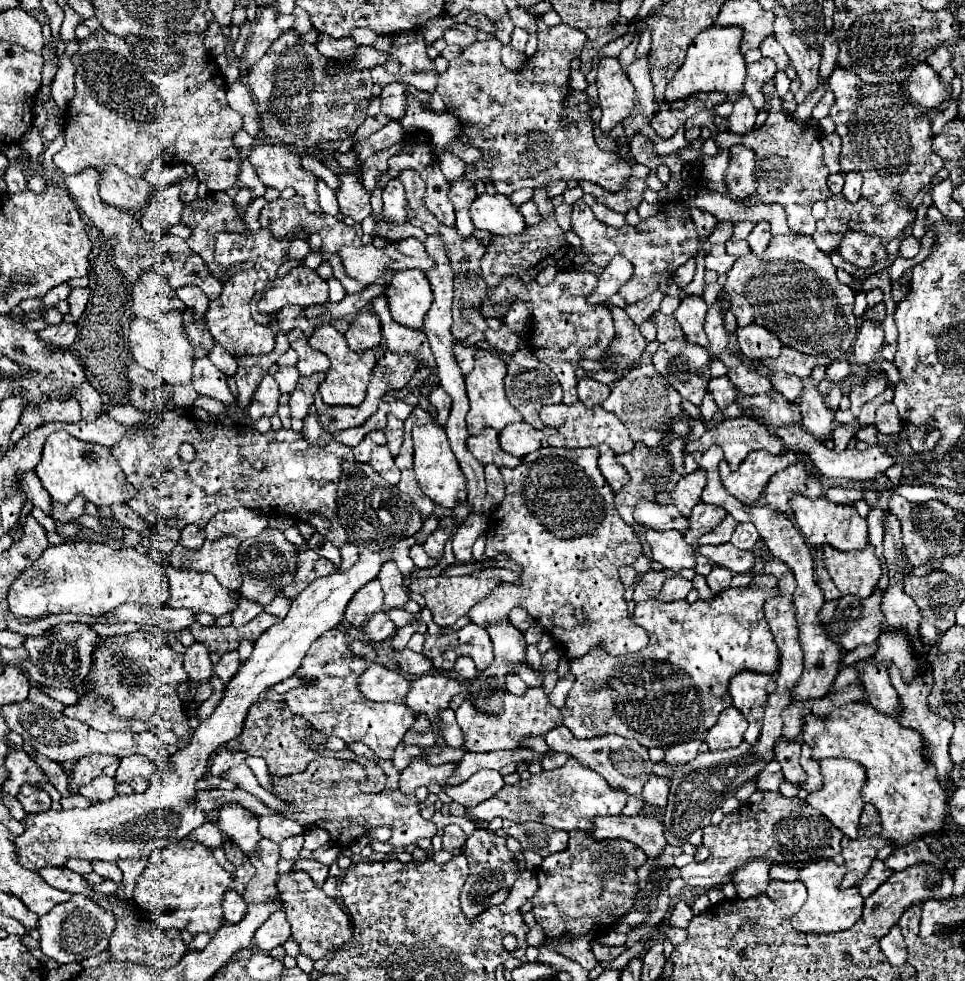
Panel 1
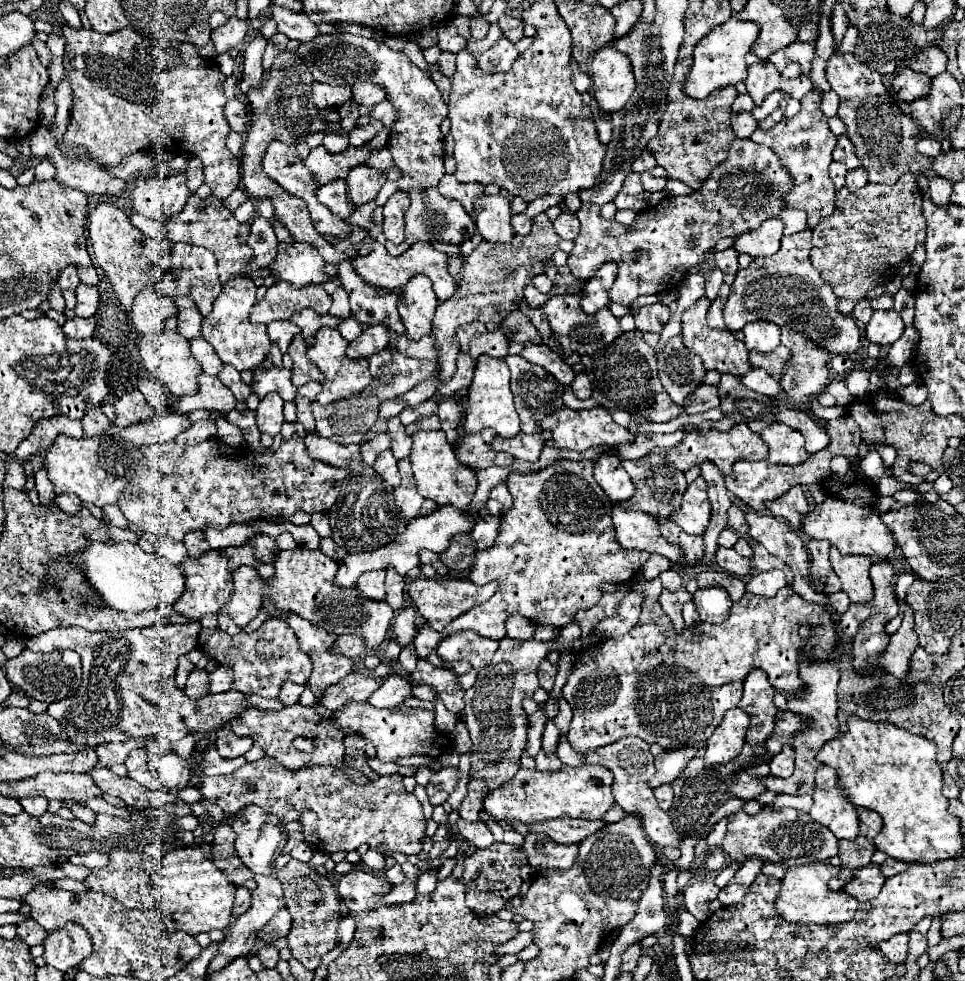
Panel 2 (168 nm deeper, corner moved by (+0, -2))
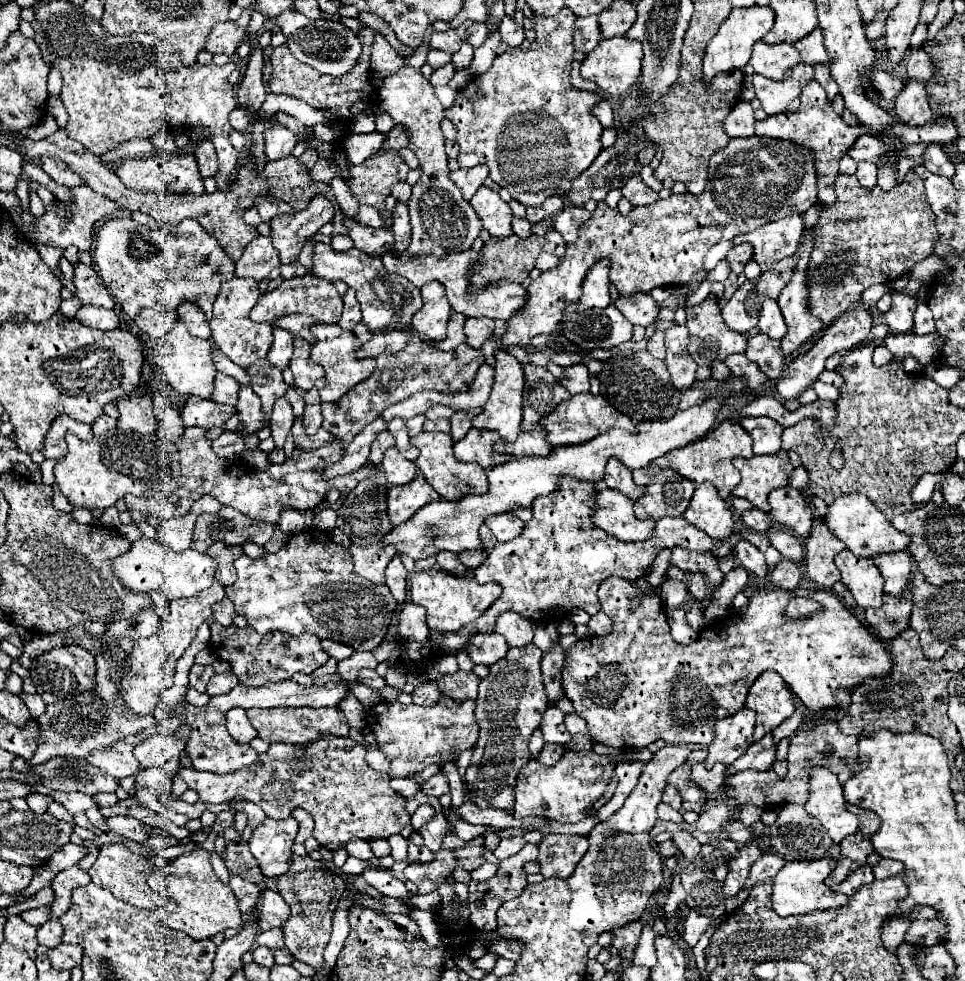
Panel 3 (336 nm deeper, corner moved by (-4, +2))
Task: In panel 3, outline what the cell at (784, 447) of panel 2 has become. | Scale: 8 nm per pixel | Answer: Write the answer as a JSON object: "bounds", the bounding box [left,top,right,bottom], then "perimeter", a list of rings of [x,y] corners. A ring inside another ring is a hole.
{"bounds":[739,416,781,454],"perimeter":[[[743,416],[739,424],[749,432],[753,438],[753,452],[755,454],[775,454],[781,452],[781,426],[771,418],[751,418]]]}

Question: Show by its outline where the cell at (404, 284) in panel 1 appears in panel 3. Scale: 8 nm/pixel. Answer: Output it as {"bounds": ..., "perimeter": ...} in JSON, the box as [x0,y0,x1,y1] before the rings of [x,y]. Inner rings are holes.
{"bounds":[413,282,451,340],"perimeter":[[[429,282],[421,290],[423,308],[413,316],[413,328],[431,336],[433,340],[443,340],[447,336],[447,320],[451,316],[451,304],[445,296],[445,288],[439,282]]]}

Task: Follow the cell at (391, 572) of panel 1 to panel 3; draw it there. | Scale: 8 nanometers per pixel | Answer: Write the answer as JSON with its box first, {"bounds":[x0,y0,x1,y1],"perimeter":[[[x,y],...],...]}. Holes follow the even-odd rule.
{"bounds":[385,556,407,604],"perimeter":[[[395,556],[389,562],[389,566],[385,570],[385,584],[389,586],[389,590],[397,598],[397,602],[403,604],[407,598],[407,570],[399,556]]]}

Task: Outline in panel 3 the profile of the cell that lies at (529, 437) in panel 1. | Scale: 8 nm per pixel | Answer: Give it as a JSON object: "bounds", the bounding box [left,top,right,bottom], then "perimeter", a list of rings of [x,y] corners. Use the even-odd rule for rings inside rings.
{"bounds":[495,430,551,456],"perimeter":[[[531,430],[521,432],[515,442],[499,440],[499,444],[495,444],[495,452],[511,456],[549,456],[551,444],[545,440],[545,430]]]}

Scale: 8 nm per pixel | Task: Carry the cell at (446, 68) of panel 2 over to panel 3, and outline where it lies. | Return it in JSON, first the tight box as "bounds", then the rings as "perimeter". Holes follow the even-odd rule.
{"bounds":[431,64,453,86],"perimeter":[[[447,64],[447,66],[443,66],[443,68],[439,68],[439,70],[435,70],[433,74],[431,74],[431,84],[433,86],[445,86],[451,78],[453,78],[453,66],[451,64]]]}

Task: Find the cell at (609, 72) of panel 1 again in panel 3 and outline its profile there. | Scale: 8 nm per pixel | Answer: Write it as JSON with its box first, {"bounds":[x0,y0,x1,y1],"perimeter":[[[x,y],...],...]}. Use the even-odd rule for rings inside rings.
{"bounds":[581,36,643,96],"perimeter":[[[613,36],[609,40],[601,40],[599,46],[583,58],[581,76],[585,80],[595,82],[603,92],[611,96],[621,96],[631,86],[637,84],[637,78],[641,74],[641,58],[643,58],[643,50],[637,40],[627,40],[625,36]]]}

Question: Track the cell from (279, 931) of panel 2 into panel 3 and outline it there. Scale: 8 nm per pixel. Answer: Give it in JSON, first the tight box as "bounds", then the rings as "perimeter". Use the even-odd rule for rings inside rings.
{"bounds":[259,890,289,930],"perimeter":[[[261,890],[259,894],[259,926],[261,930],[271,930],[275,926],[281,926],[289,918],[289,906],[275,890]]]}

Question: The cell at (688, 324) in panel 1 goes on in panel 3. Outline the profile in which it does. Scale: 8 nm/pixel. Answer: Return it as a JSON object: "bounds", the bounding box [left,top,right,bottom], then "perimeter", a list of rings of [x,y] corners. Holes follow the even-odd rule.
{"bounds":[685,294,747,366],"perimeter":[[[709,294],[701,304],[687,308],[687,324],[685,326],[689,328],[689,348],[687,348],[687,352],[699,366],[711,366],[713,362],[723,362],[729,354],[745,352],[747,338],[725,326],[723,318],[721,318],[721,310],[717,306],[717,298],[713,294]]]}

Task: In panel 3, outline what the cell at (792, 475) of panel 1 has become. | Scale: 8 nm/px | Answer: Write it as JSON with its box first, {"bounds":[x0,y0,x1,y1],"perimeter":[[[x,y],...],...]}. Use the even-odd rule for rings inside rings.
{"bounds":[769,486,813,538],"perimeter":[[[791,486],[773,490],[769,494],[769,504],[771,504],[771,516],[775,518],[775,522],[791,528],[803,538],[811,534],[813,514],[811,514],[809,504],[801,498],[799,490]]]}

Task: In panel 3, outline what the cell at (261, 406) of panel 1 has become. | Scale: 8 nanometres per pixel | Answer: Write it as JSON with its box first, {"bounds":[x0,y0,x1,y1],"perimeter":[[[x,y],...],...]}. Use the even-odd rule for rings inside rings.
{"bounds":[269,398,295,450],"perimeter":[[[279,398],[279,400],[275,402],[273,416],[271,416],[271,424],[269,424],[269,428],[271,428],[271,432],[273,432],[271,438],[275,440],[275,446],[277,446],[279,450],[283,448],[285,438],[287,438],[291,426],[293,426],[293,422],[295,422],[295,414],[293,414],[289,402],[287,402],[285,398]]]}

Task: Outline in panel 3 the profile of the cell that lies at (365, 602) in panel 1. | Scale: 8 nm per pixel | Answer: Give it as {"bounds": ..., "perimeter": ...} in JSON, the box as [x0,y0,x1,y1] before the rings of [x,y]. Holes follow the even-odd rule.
{"bounds":[349,542,397,584],"perimeter":[[[383,542],[369,546],[353,544],[349,552],[353,554],[355,572],[375,584],[383,584],[383,572],[391,562],[391,558],[397,554],[393,544],[383,544]]]}

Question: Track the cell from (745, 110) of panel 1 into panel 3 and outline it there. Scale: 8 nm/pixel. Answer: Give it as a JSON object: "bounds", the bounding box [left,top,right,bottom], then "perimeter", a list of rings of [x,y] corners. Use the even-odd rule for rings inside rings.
{"bounds":[723,100,755,138],"perimeter":[[[739,100],[729,112],[729,116],[725,118],[723,128],[729,138],[749,138],[753,136],[753,124],[755,124],[755,118],[753,118],[751,104],[745,100]]]}

